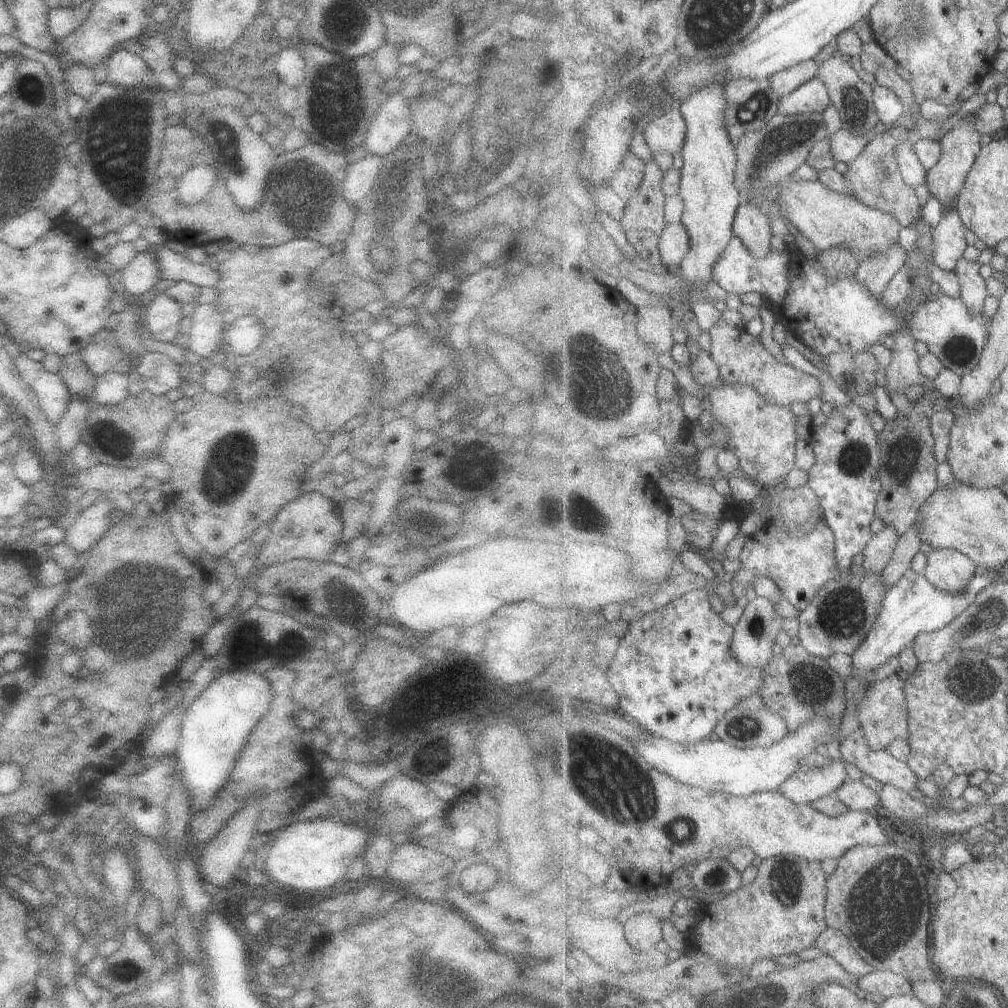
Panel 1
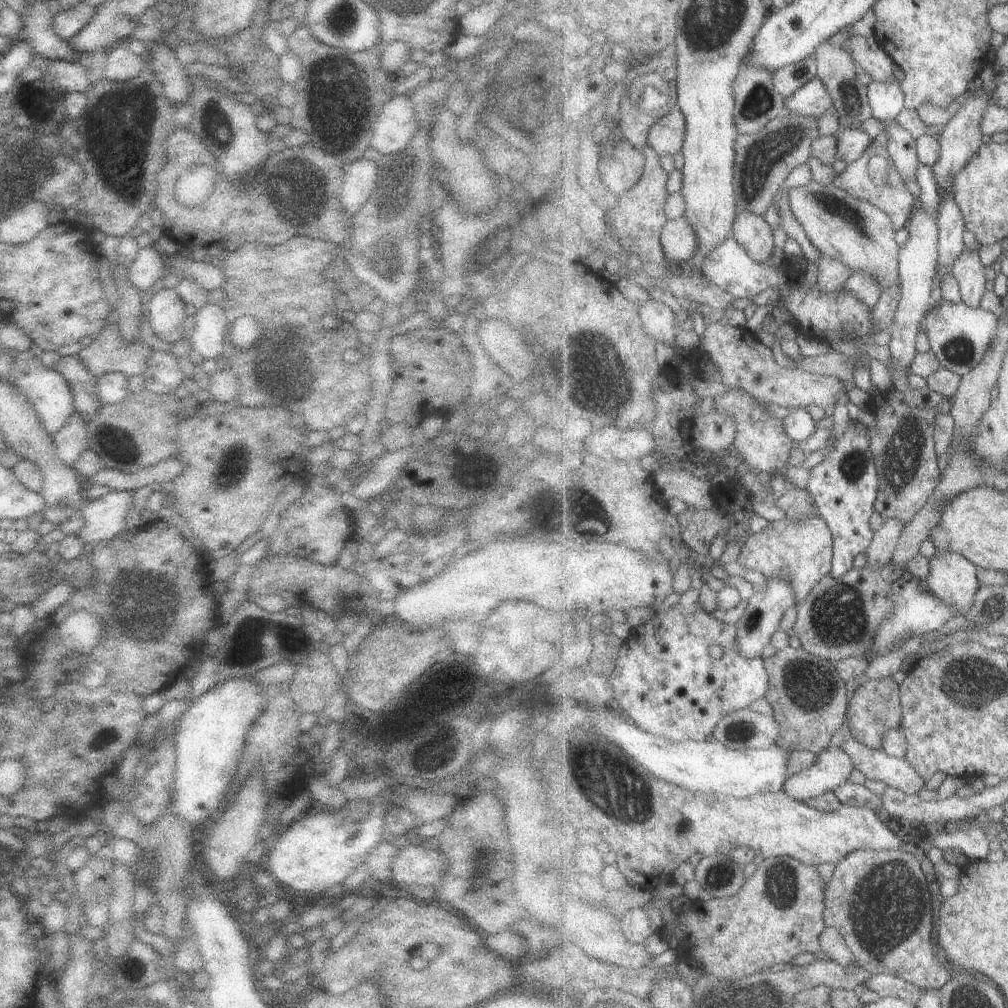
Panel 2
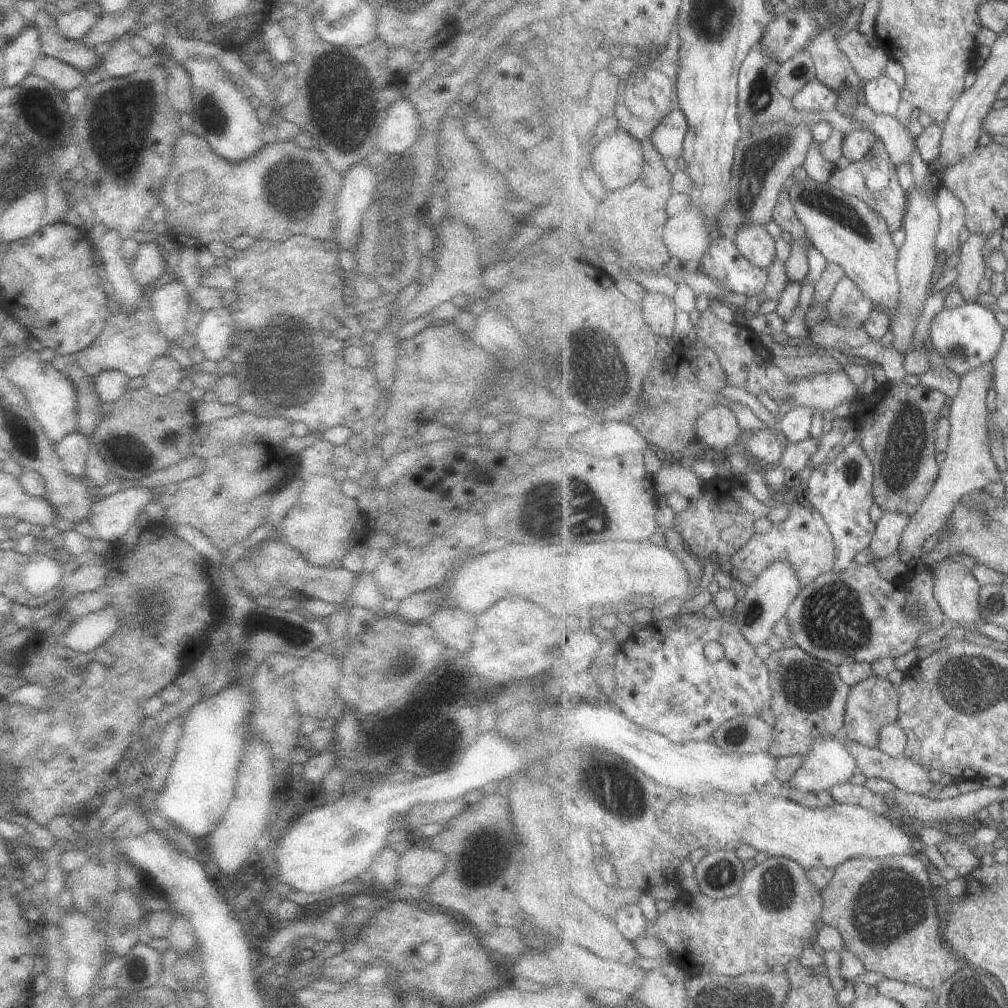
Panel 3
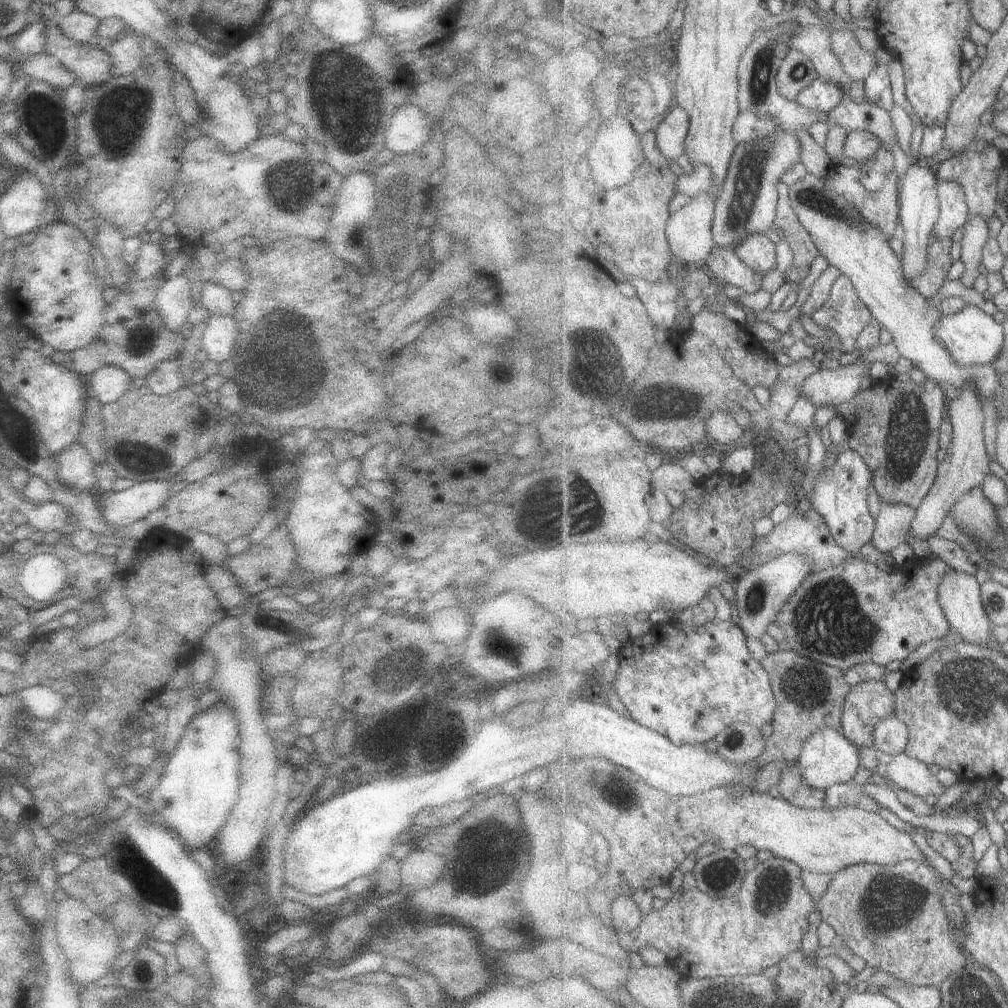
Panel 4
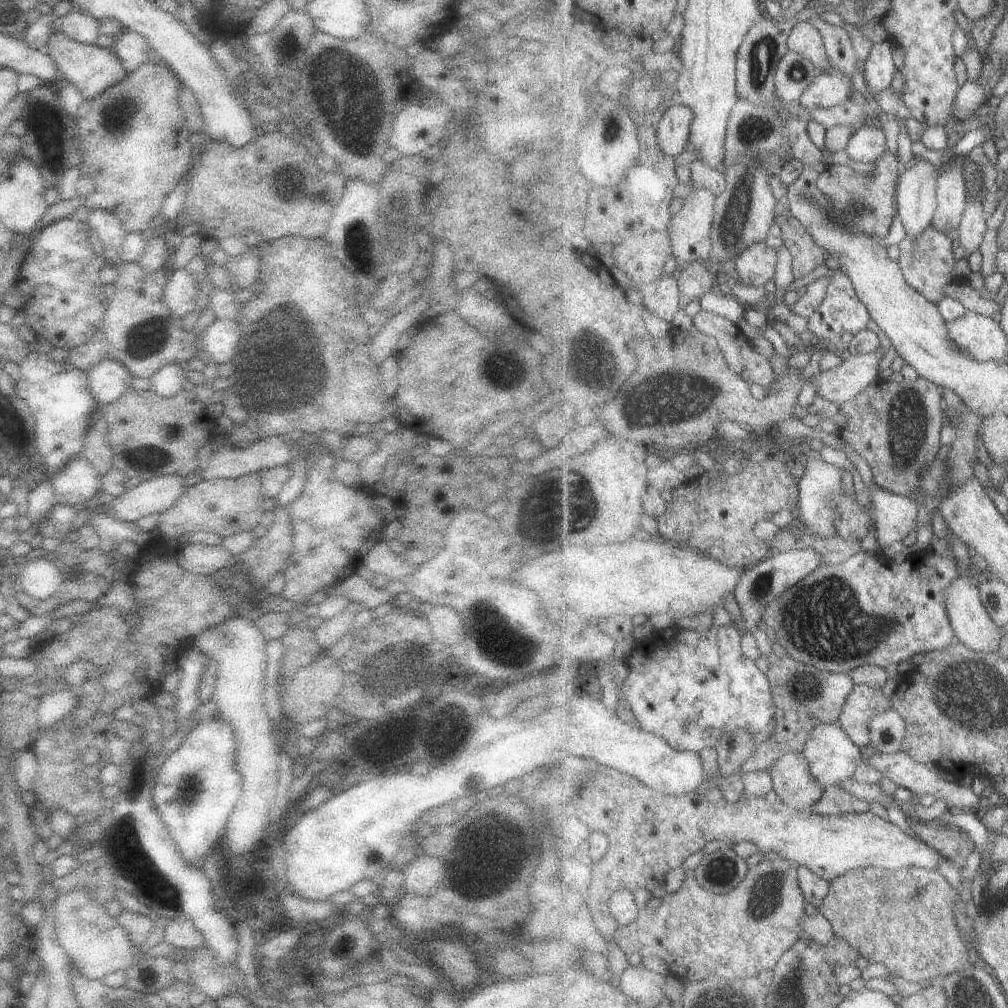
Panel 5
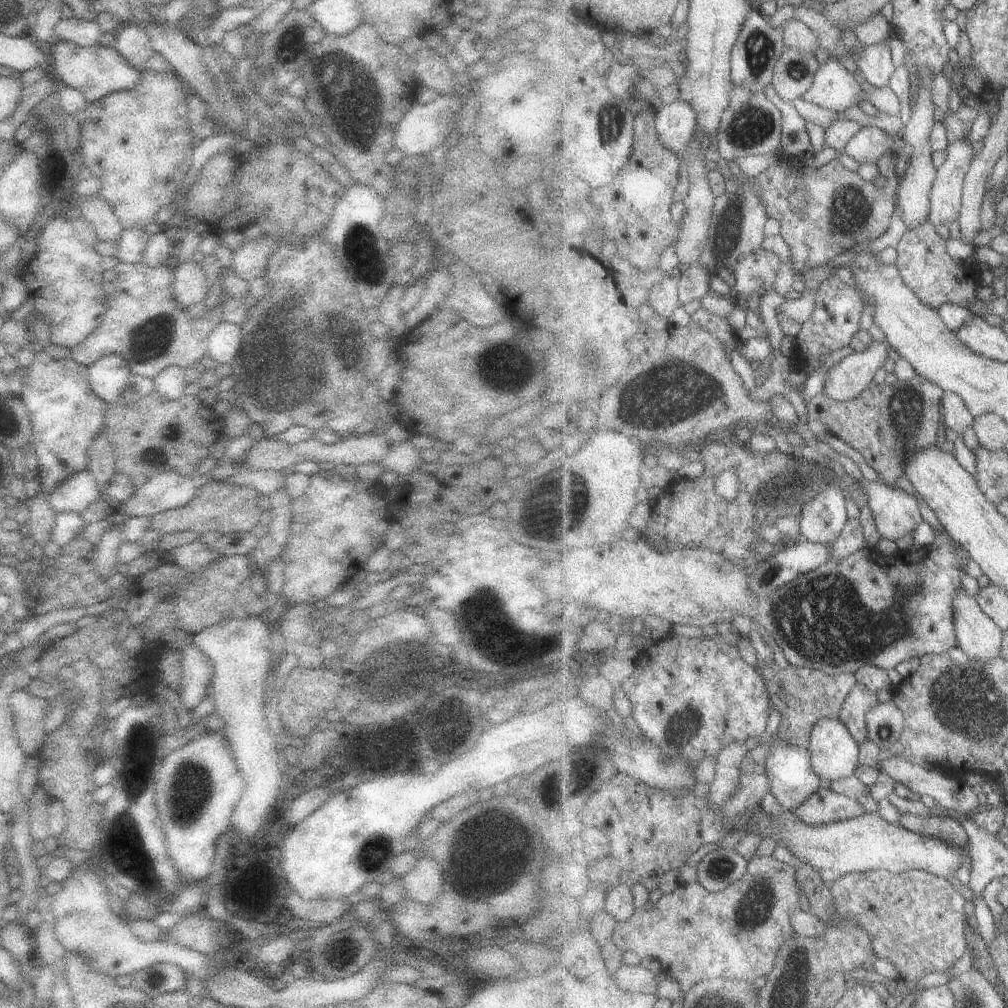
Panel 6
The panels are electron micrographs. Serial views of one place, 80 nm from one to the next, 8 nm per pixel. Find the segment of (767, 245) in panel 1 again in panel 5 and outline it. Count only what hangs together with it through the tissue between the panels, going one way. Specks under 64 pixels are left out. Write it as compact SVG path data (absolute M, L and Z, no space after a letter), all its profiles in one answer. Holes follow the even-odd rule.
M757 242L745 248L736 258L737 272L743 280L740 284L764 287L774 279L777 258L777 250L770 248L765 242Z

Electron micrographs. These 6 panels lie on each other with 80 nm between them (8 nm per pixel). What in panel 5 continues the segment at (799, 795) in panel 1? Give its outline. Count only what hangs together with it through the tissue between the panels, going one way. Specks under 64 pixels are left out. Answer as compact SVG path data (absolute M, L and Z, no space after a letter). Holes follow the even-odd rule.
M824 723L815 728L802 754L809 760L811 776L817 780L817 784L821 784L824 788L838 786L841 782L851 779L863 763L861 748L849 738L849 734L839 723Z

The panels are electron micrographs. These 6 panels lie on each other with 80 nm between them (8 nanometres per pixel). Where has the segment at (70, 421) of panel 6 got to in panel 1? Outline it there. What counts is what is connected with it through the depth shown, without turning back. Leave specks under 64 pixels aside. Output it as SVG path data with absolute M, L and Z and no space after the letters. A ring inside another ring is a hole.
M25 353L14 358L14 365L18 376L33 389L42 413L49 422L57 424L71 397L60 375L47 372L41 362L33 361Z

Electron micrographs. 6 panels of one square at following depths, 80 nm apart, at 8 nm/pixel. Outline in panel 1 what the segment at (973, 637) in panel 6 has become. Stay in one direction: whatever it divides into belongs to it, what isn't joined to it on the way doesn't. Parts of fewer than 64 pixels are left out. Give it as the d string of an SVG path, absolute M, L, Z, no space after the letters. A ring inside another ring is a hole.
M935 549L926 555L924 575L939 590L956 593L964 589L978 568L969 555L953 549Z

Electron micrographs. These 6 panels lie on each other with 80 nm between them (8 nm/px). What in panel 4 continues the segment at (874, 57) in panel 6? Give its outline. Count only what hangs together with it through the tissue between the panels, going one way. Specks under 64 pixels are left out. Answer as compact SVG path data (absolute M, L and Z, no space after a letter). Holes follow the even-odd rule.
M874 45L874 53L877 56L877 66L864 81L866 100L890 111L896 105L893 102L893 88L889 80L889 63L895 58L891 56L891 52L887 52L887 48L878 45Z

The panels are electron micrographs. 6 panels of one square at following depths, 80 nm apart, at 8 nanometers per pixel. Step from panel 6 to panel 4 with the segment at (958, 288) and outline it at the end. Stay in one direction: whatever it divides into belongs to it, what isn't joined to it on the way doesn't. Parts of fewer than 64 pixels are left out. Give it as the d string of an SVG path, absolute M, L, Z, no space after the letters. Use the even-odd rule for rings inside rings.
M933 234L927 248L929 254L927 270L910 281L910 286L920 291L927 299L939 294L939 290L947 282L947 271L954 263L951 258L951 244L953 244L951 238L939 238Z

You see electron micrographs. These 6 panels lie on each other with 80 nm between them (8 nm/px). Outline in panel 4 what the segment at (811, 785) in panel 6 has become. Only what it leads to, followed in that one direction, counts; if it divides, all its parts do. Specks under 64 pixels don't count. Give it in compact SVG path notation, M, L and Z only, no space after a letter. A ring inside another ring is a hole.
M787 760L787 764L781 772L781 780L777 782L781 797L797 807L823 809L828 792L805 786L799 760Z

